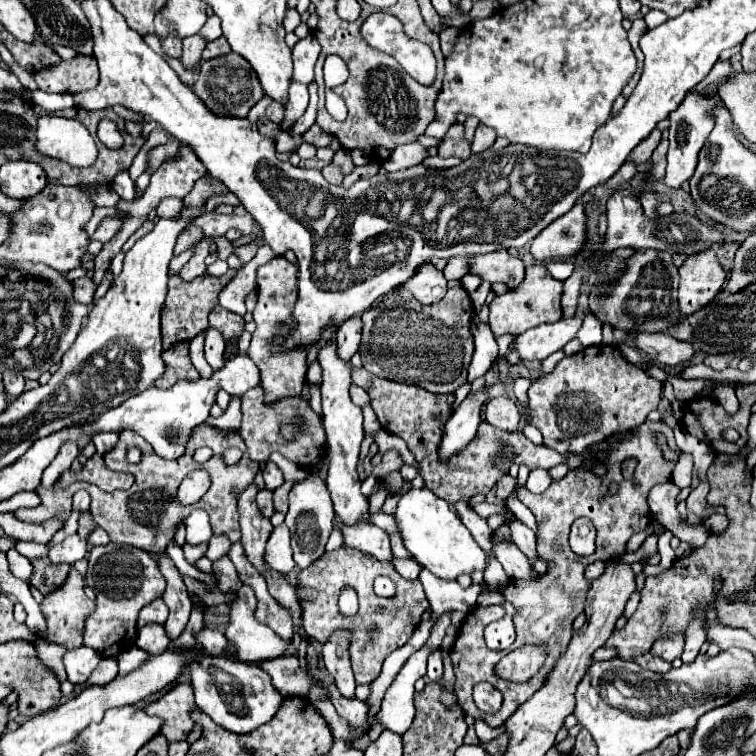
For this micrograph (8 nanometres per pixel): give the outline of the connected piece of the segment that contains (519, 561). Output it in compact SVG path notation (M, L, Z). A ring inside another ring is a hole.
M490 531L490 541L492 541L492 555L504 567L508 577L516 577L516 579L538 579L540 577L534 571L530 571L528 557L522 555L522 551L514 547L514 543L508 543L506 539L498 539L494 531Z

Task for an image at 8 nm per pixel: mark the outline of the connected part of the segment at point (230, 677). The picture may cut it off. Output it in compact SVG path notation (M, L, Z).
M208 655L206 659L190 665L190 675L198 709L206 713L214 723L232 733L246 735L260 725L272 721L284 701L284 697L272 685L270 675L260 667L254 667L254 663Z

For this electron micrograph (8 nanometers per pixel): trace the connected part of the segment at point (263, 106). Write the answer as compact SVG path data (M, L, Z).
M264 96L252 109L250 109L247 118L253 123L257 123L257 121L265 115L267 107L272 102L273 101L269 97Z

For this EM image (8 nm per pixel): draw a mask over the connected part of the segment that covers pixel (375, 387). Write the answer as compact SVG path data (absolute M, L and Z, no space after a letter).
M352 367L352 383L368 391L372 409L374 409L382 429L386 429L388 433L398 435L406 441L408 449L420 463L420 475L426 477L426 487L430 491L434 491L438 497L446 499L450 505L454 505L460 499L468 501L476 493L488 493L498 483L498 479L508 473L512 463L526 465L530 471L532 469L552 469L564 461L570 471L584 465L586 453L560 455L544 445L538 447L538 445L530 443L522 431L508 433L498 427L492 427L488 423L480 423L478 433L470 445L466 445L462 451L458 451L452 459L440 461L438 445L440 445L440 439L444 433L444 425L452 415L452 403L454 403L455 395L434 395L422 387L386 381L386 379L380 379L380 377L368 373L366 369L356 369L356 367Z

